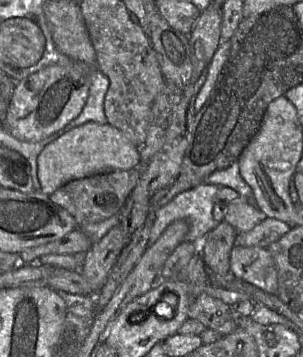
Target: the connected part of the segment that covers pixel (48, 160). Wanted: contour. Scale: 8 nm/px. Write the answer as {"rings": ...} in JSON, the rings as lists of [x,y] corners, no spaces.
{"rings":[[[87,122],[44,147],[37,159],[37,176],[41,192],[49,196],[72,180],[139,166],[140,147],[135,146],[123,132],[109,124]]]}

